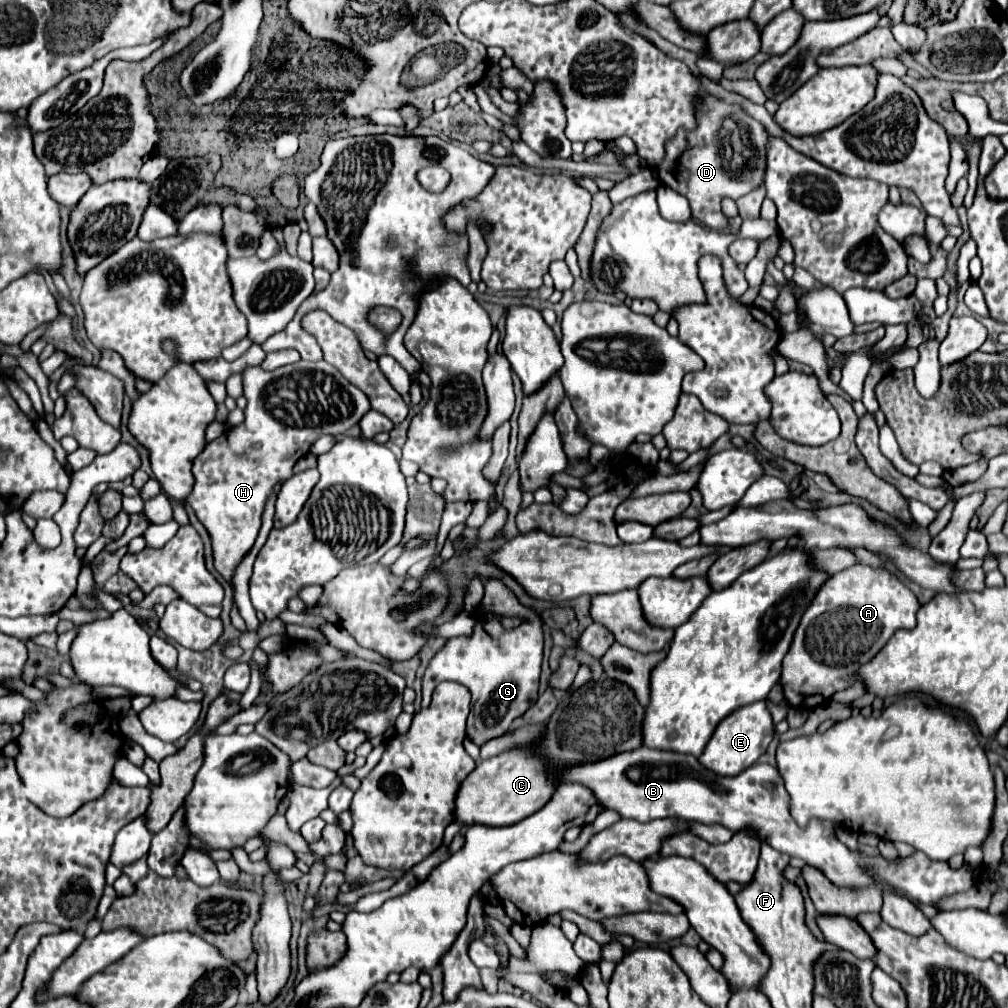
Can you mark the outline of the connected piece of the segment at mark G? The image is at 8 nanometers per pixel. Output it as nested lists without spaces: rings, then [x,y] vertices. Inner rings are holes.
[[[484,578],[482,608],[492,614],[492,618],[476,618],[474,632],[470,636],[458,636],[446,640],[446,644],[434,654],[424,676],[422,676],[422,706],[430,704],[432,690],[444,680],[460,682],[472,692],[472,720],[474,726],[468,728],[468,736],[474,744],[486,742],[486,738],[496,738],[504,734],[512,720],[522,716],[538,700],[538,680],[540,662],[544,646],[542,618],[538,612],[524,606],[516,594],[500,578]],[[504,618],[524,620],[514,628],[502,624]]]

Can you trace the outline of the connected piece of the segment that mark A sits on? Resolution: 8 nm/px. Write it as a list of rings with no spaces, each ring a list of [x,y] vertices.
[[[854,564],[832,574],[804,610],[792,646],[782,662],[780,684],[784,686],[788,704],[814,708],[828,702],[834,692],[854,684],[856,678],[852,678],[852,674],[856,674],[860,664],[882,650],[894,630],[916,626],[918,608],[920,604],[914,592],[888,570]]]

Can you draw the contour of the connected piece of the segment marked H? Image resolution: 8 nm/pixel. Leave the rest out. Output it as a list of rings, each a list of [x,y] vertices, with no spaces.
[[[312,362],[312,366],[294,366],[294,382],[286,382],[286,370],[278,368],[272,372],[262,370],[260,366],[244,370],[244,396],[248,400],[244,408],[244,422],[228,428],[220,438],[206,444],[206,448],[194,460],[194,488],[188,494],[186,502],[194,508],[198,520],[206,526],[212,548],[214,548],[214,566],[230,582],[230,576],[252,548],[268,498],[274,492],[278,482],[284,482],[294,476],[292,468],[298,458],[306,456],[310,446],[324,434],[340,436],[348,432],[360,418],[370,410],[370,402],[362,390],[352,386],[334,366],[328,362]]]

